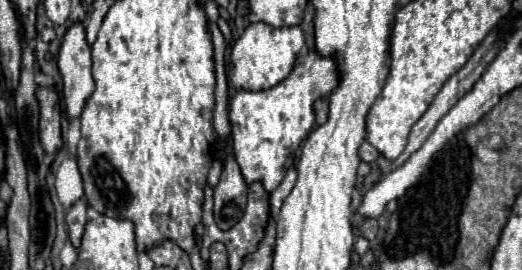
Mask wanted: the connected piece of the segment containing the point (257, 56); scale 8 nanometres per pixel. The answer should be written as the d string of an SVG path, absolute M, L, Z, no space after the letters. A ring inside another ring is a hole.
M257 22L249 24L239 40L233 44L231 50L231 64L229 64L229 80L237 90L265 90L289 76L293 64L297 60L297 52L301 52L305 44L301 26L289 28L273 28L269 24Z

